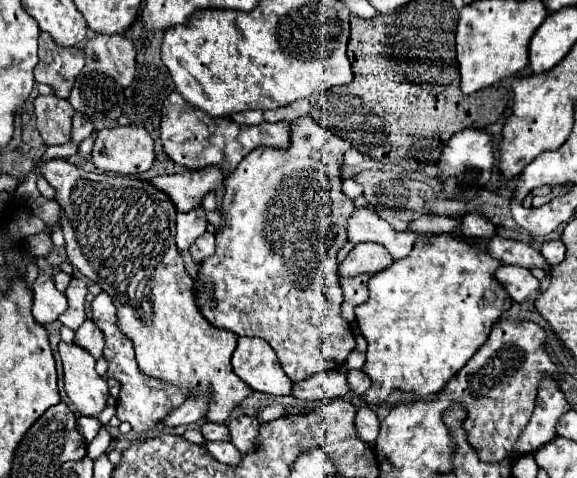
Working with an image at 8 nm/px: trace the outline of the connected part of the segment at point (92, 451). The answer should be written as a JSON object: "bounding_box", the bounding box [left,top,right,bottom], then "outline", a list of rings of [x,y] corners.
{"bounding_box":[87,426,112,460],"outline":[[[105,426],[101,427],[96,438],[87,445],[87,456],[92,460],[97,459],[106,452],[111,440],[112,437]]]}

